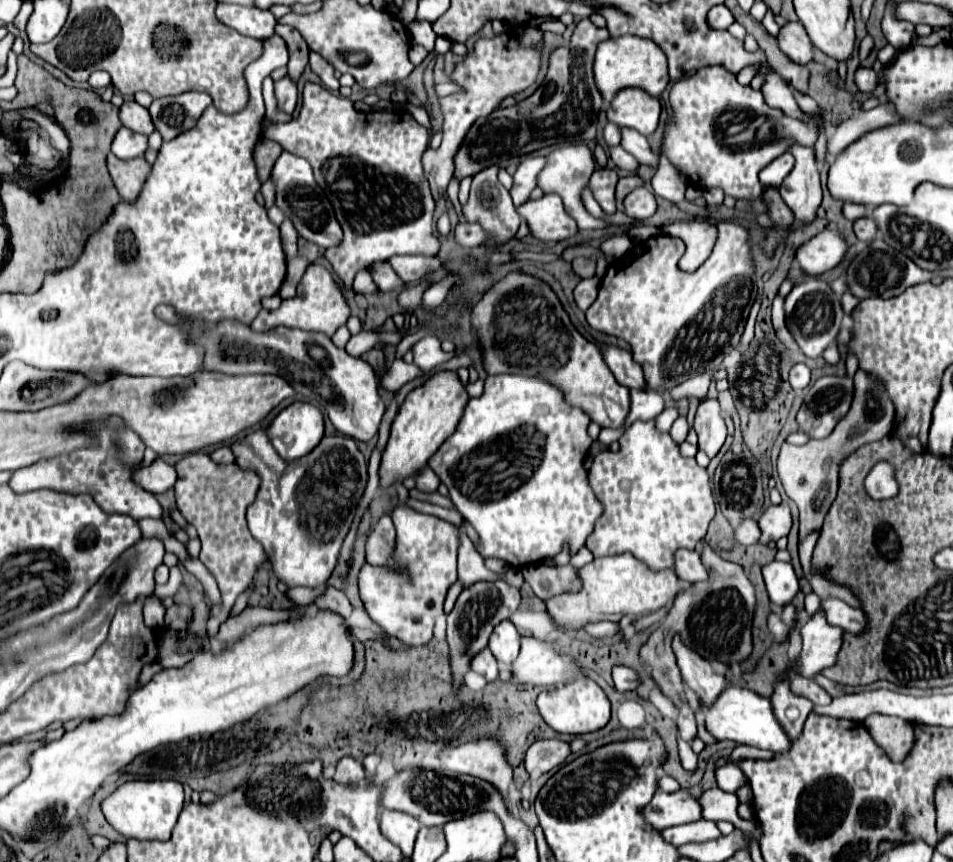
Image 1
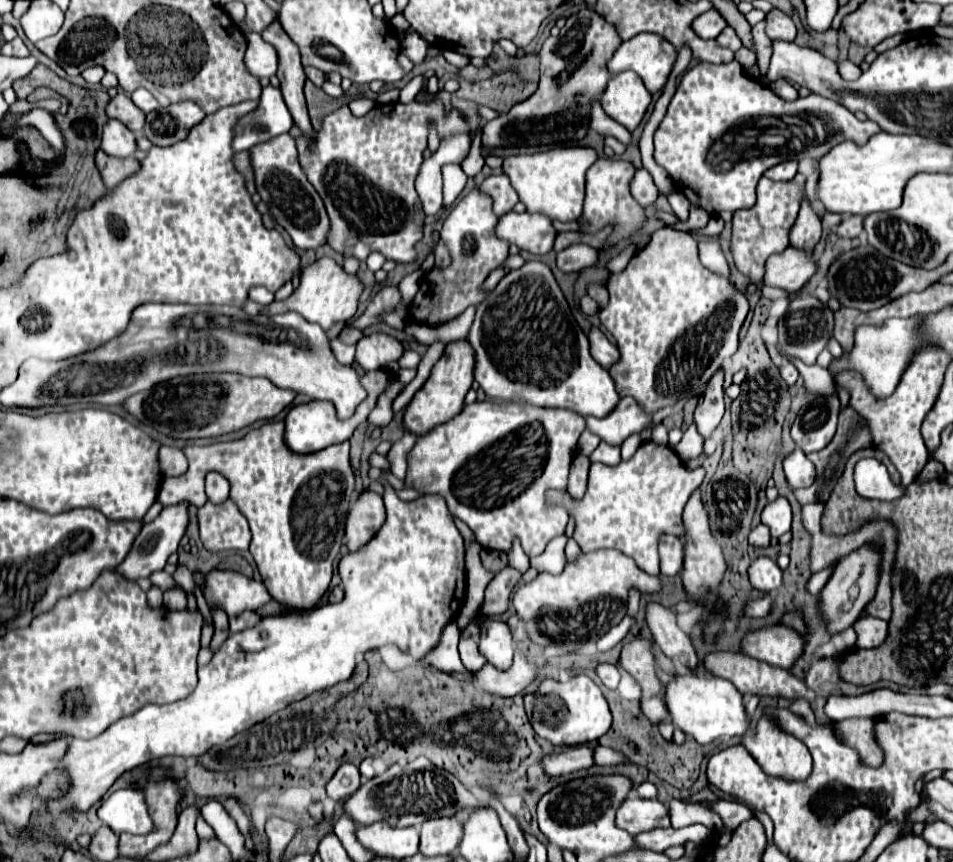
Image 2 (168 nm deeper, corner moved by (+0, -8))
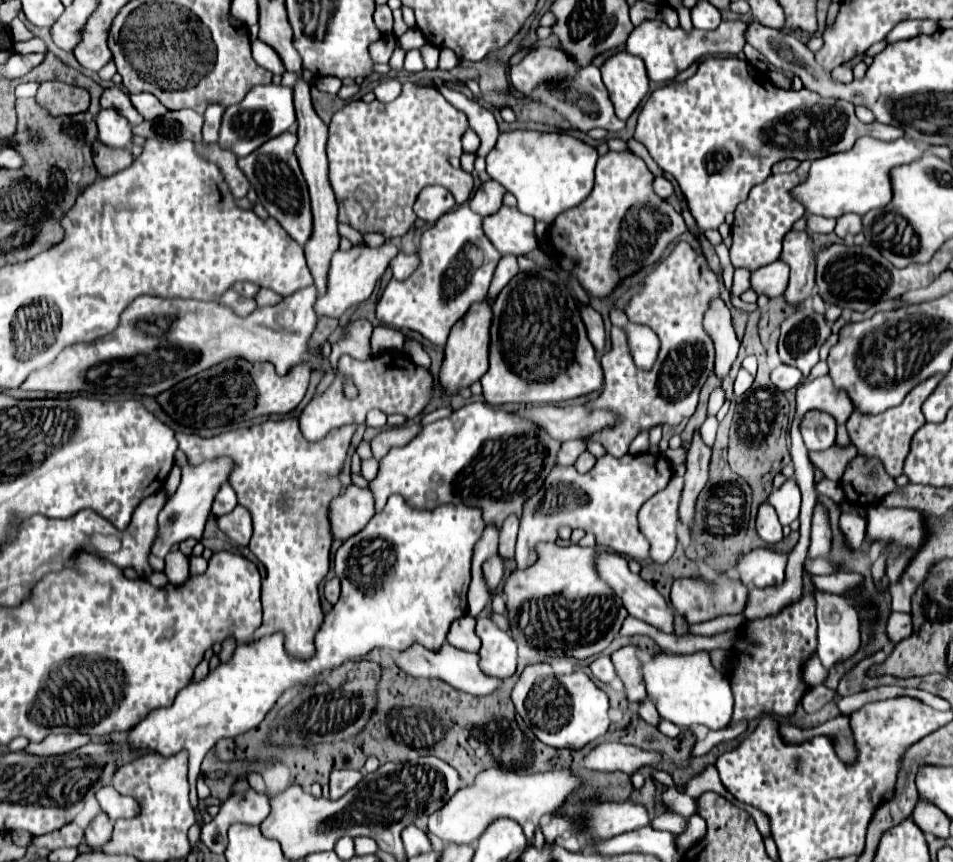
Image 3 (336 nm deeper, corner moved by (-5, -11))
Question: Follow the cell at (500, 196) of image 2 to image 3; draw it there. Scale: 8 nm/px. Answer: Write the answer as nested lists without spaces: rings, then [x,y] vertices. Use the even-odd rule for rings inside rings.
[[[488,180],[488,182],[484,182],[484,184],[476,190],[474,198],[470,198],[468,204],[470,204],[470,208],[472,208],[474,212],[478,212],[480,216],[490,216],[490,214],[494,214],[494,212],[500,210],[504,192],[506,192],[506,190],[502,188],[502,184],[498,184],[496,180]]]

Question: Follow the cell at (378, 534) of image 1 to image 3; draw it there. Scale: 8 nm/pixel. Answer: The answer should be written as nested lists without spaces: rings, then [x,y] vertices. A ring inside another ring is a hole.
[[[356,484],[344,486],[342,496],[330,502],[330,528],[334,538],[346,540],[360,532],[374,516],[374,498],[368,488]]]

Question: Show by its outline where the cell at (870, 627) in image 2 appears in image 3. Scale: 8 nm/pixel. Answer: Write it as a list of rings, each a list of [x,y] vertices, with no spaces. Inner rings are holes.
[[[892,612],[890,620],[888,620],[888,626],[886,626],[886,632],[888,632],[892,642],[900,642],[900,640],[908,638],[912,634],[910,614],[906,614],[906,612]]]

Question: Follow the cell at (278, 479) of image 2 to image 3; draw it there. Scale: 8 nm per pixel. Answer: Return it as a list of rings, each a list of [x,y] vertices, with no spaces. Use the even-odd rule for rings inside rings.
[[[286,418],[240,426],[212,438],[182,431],[174,434],[180,450],[186,452],[194,466],[218,456],[230,456],[236,462],[230,486],[238,494],[238,504],[252,514],[254,534],[250,550],[268,572],[262,580],[264,620],[254,632],[254,640],[282,632],[286,650],[290,656],[298,656],[298,660],[314,656],[314,636],[324,620],[318,582],[326,578],[330,568],[332,532],[328,504],[342,492],[338,474],[342,472],[354,430],[356,424],[346,424],[346,428],[336,428],[318,442],[308,442],[300,432],[298,420]]]

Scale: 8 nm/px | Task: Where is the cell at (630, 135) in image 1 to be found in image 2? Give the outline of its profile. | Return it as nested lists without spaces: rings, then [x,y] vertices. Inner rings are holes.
[[[593,105],[593,113],[591,113],[591,129],[595,129],[601,135],[611,135],[615,139],[619,139],[621,143],[625,143],[627,147],[631,145],[631,133],[619,125],[617,121],[613,121],[611,117],[605,115],[605,111],[601,109],[601,105]]]

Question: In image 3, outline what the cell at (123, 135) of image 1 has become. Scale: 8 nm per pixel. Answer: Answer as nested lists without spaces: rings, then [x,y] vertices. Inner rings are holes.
[[[112,108],[100,110],[96,116],[96,124],[98,124],[98,140],[100,142],[114,146],[114,148],[124,148],[130,144],[130,140],[132,140],[130,122],[126,122],[124,116],[114,112]]]

